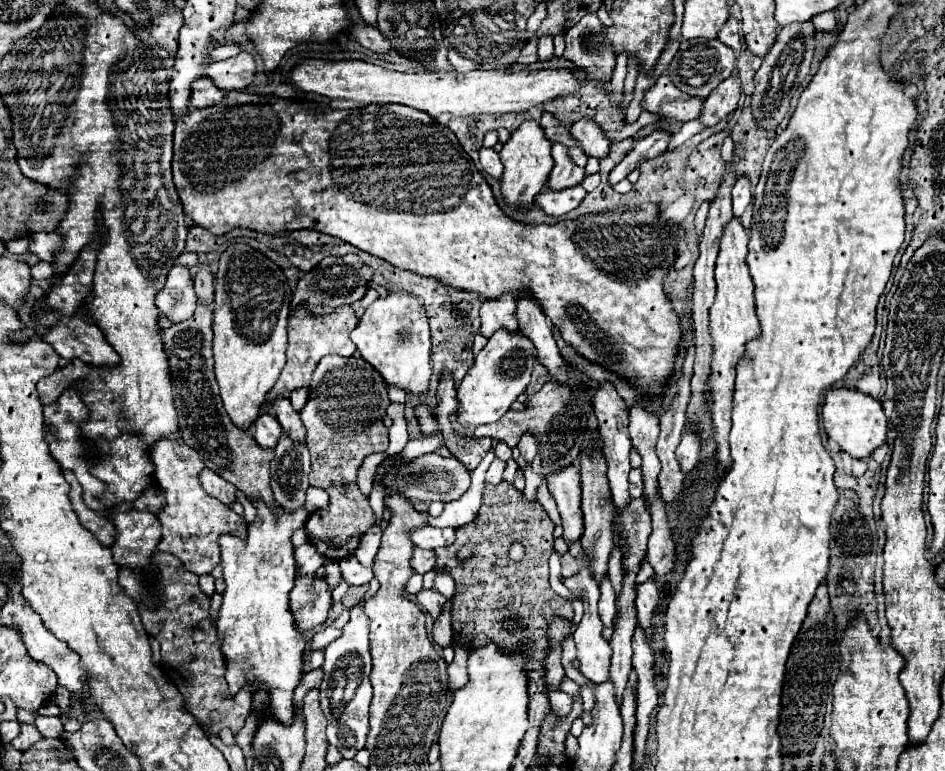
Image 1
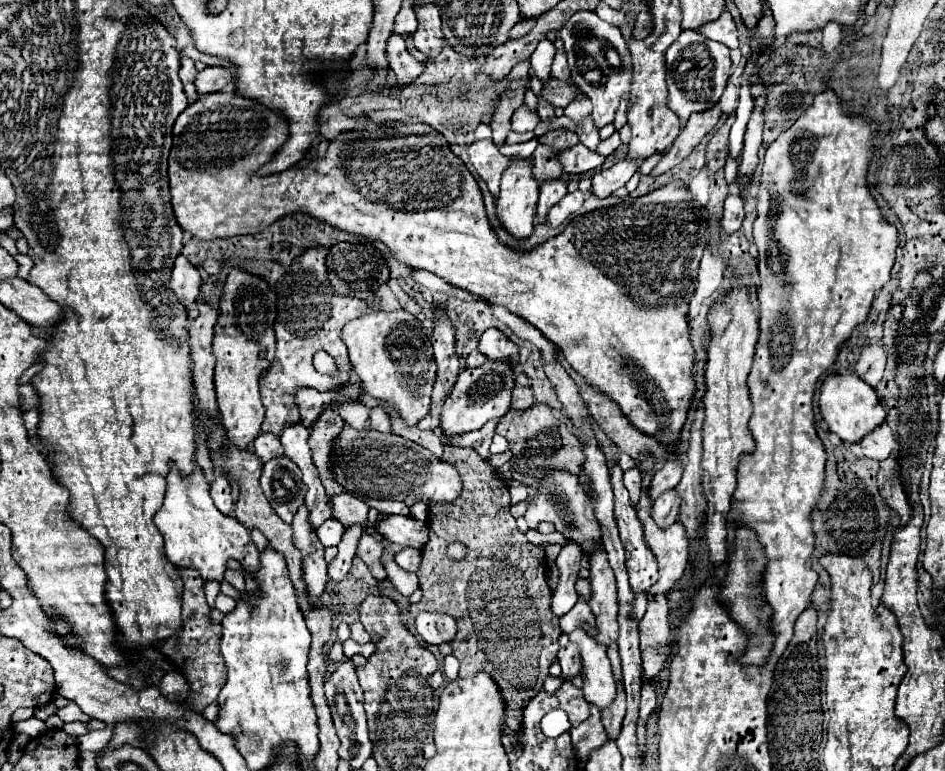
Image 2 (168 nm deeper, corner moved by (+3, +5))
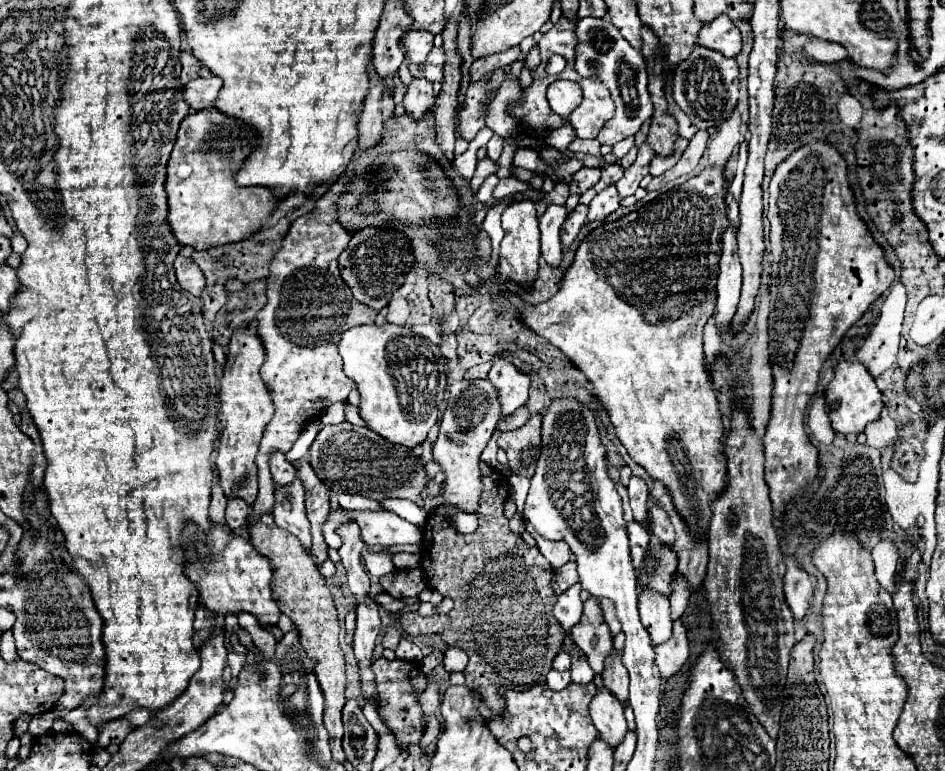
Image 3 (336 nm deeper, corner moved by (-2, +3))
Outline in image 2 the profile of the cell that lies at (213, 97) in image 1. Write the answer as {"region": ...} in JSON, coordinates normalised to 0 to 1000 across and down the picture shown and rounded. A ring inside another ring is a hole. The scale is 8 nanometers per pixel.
{"region":[[[194,74],[194,77],[192,77],[192,92],[189,92],[189,100],[192,100],[194,110],[198,110],[198,108],[204,108],[206,97],[208,97],[206,82],[204,82],[200,74]]]}

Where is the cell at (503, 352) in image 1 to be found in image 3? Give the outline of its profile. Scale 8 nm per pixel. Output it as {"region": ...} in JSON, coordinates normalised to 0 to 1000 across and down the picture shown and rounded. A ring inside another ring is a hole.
{"region":[[[502,492],[502,494],[483,494],[476,499],[476,518],[468,541],[466,562],[459,575],[459,595],[468,603],[472,613],[472,637],[470,650],[487,658],[493,665],[502,665],[506,658],[506,647],[510,639],[508,626],[508,590],[521,567],[525,549],[529,543],[529,518],[527,505],[519,497],[519,492]]]}

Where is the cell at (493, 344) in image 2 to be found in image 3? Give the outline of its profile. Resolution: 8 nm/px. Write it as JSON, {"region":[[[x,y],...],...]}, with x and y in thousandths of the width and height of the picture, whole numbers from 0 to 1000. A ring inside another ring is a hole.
{"region":[[[531,458],[521,463],[521,479],[516,484],[521,499],[525,499],[531,523],[531,541],[544,536],[559,520],[561,489],[550,484]]]}

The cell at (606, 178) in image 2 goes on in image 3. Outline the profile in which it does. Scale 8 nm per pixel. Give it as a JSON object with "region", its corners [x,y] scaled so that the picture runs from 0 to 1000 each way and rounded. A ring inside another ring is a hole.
{"region":[[[643,240],[641,245],[637,245],[626,261],[624,261],[624,274],[622,274],[622,287],[629,284],[639,284],[641,279],[646,279],[648,274],[652,274],[656,266],[656,253],[652,240]]]}

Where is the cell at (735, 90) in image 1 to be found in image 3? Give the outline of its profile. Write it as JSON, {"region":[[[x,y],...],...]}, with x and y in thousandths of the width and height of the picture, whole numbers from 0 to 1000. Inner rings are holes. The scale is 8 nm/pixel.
{"region":[[[737,170],[737,175],[730,180],[726,196],[722,198],[720,209],[717,209],[709,222],[701,224],[698,230],[692,230],[684,245],[686,245],[686,248],[698,245],[703,237],[707,237],[707,235],[711,235],[711,232],[715,232],[715,230],[720,230],[720,227],[730,224],[730,222],[739,214],[741,204],[743,204],[743,198],[745,198],[745,193],[747,193],[747,183],[749,183],[749,170]]]}

